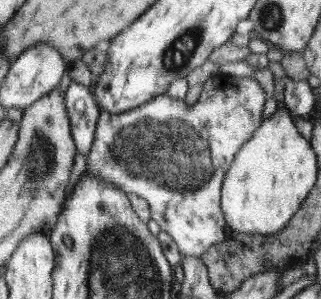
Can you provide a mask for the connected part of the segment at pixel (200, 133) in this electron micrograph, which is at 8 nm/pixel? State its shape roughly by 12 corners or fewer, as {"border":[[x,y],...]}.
{"border":[[264,90],[101,111],[86,173],[148,201],[180,254],[224,241],[222,187]]}

